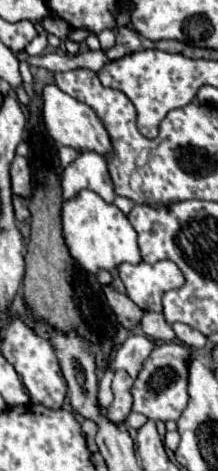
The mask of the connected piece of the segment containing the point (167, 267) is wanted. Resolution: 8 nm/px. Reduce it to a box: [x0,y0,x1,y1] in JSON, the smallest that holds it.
[118,261,184,313]

